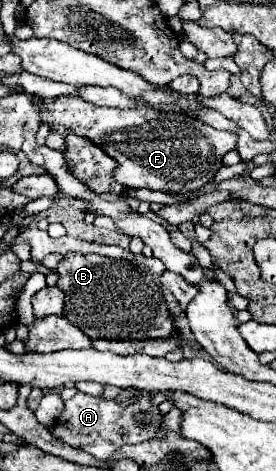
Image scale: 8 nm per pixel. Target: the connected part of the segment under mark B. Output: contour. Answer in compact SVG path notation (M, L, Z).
M67 253L57 265L57 275L57 287L65 293L63 317L91 339L147 339L167 337L175 331L161 289L143 267L95 253Z

